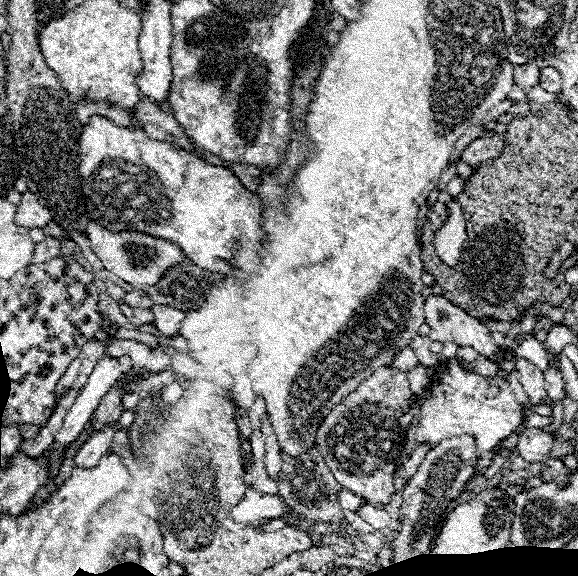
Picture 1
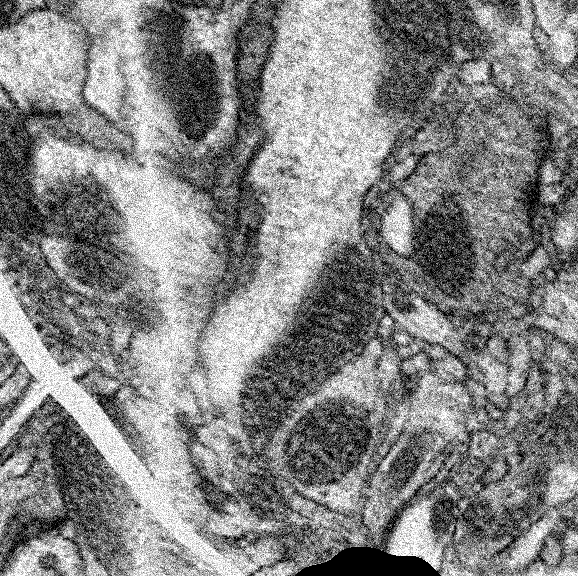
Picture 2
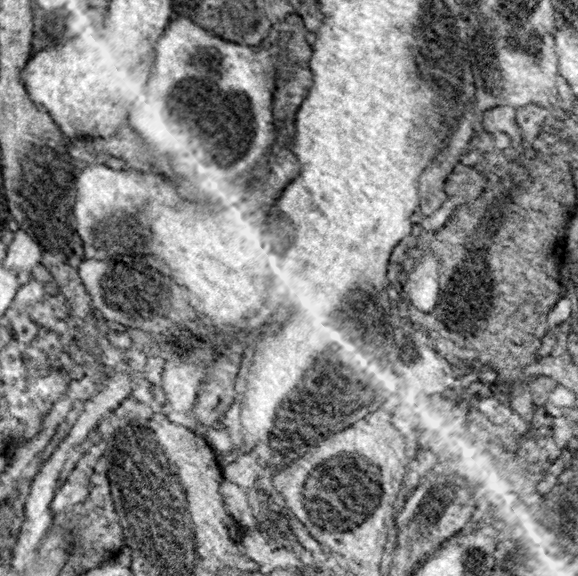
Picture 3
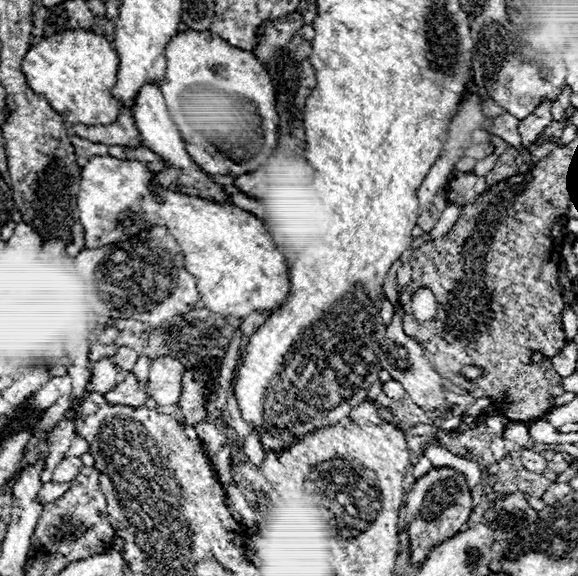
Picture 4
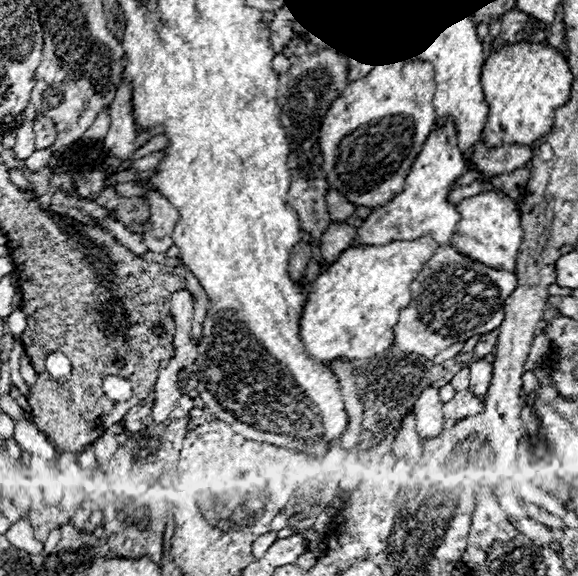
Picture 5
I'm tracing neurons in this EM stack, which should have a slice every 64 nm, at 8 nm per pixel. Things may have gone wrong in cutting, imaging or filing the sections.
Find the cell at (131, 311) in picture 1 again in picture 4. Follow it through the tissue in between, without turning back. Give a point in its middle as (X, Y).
(125, 357)

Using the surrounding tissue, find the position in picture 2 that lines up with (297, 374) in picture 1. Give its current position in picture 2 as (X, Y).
(249, 387)

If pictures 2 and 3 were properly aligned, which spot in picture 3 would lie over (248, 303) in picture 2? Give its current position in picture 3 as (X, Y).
(282, 342)

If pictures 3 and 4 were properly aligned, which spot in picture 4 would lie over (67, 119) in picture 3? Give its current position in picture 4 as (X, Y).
(69, 109)

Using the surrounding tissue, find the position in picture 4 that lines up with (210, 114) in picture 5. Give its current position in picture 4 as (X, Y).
(376, 86)

